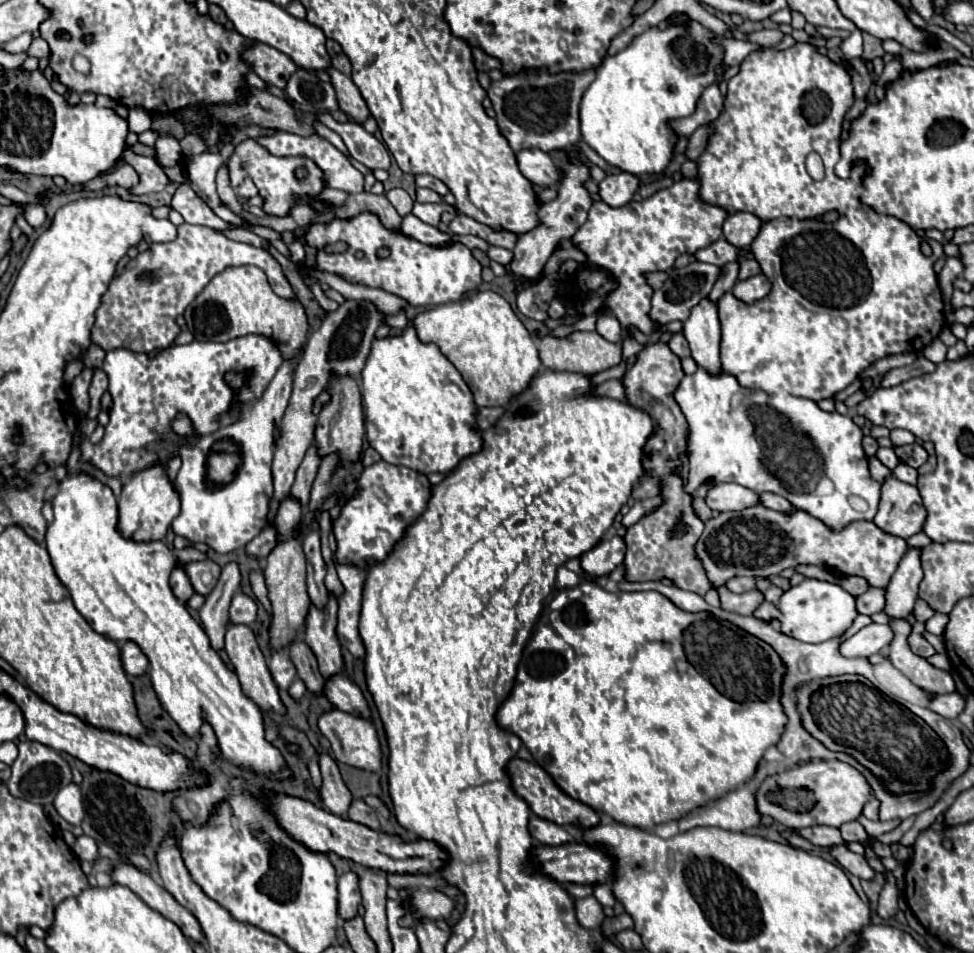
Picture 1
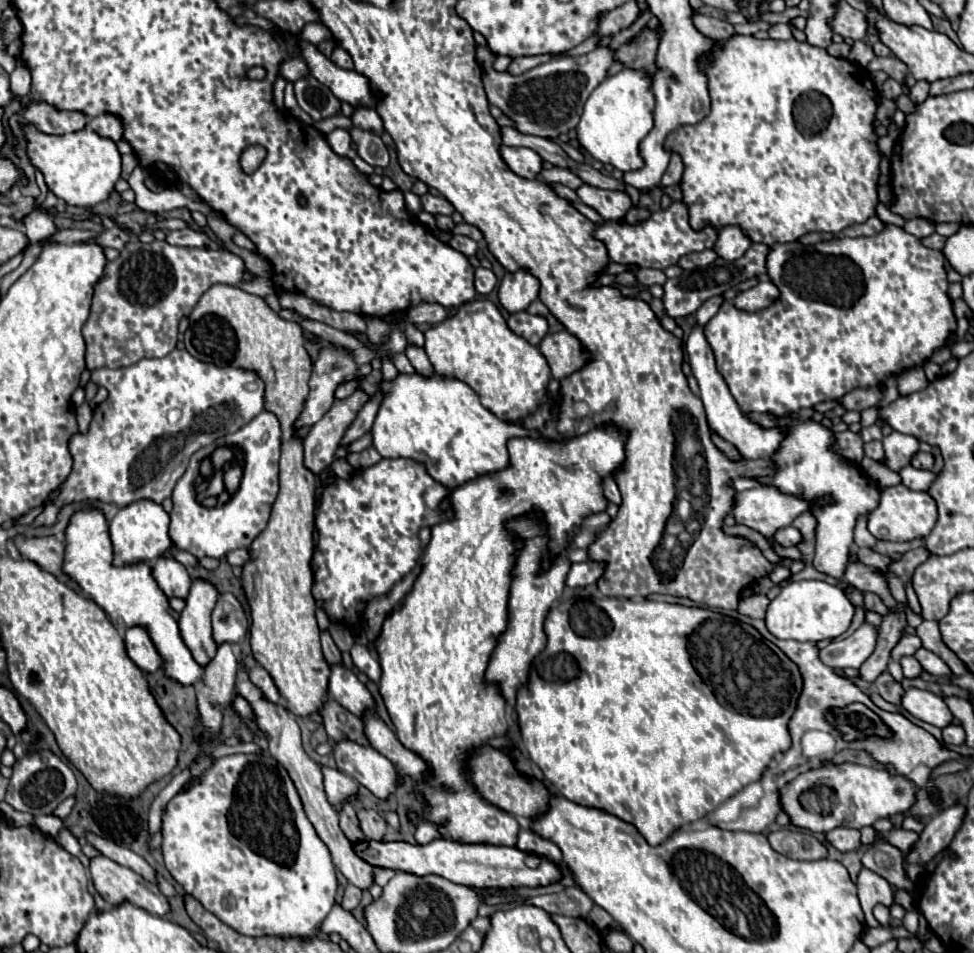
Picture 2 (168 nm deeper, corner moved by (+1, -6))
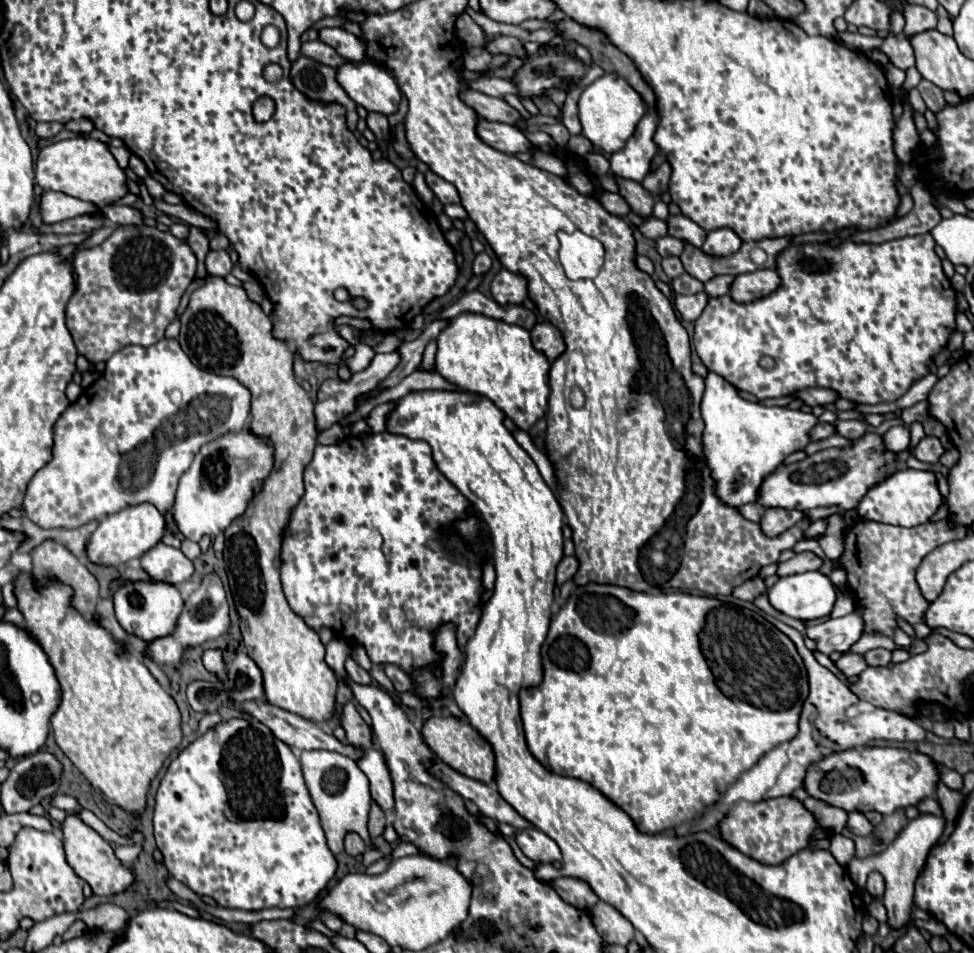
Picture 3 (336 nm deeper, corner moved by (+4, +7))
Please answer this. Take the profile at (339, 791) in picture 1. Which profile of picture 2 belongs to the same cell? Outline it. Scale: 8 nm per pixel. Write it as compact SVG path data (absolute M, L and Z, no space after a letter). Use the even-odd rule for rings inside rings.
M347 803L347 805L341 809L341 813L339 813L339 823L341 823L341 829L343 829L345 837L347 837L353 845L357 845L359 841L367 841L367 839L363 837L363 831L359 829L359 819L357 819L357 815L355 815L353 805Z

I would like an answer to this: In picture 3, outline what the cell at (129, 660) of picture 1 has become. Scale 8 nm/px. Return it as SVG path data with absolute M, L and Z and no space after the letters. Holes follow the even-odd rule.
M132 582L122 586L116 594L114 594L114 608L116 608L116 618L120 622L120 626L128 632L138 636L144 642L154 642L158 638L166 638L176 630L176 622L178 616L182 612L182 596L178 592L176 586L166 584L166 582Z

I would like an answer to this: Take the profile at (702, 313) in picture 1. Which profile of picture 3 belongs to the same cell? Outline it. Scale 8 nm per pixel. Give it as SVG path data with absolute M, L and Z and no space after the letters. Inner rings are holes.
M716 372L704 376L704 398L702 398L702 418L704 418L704 454L712 476L716 476L716 494L726 504L734 508L756 502L756 492L760 480L782 466L782 460L808 444L808 432L818 424L814 414L806 414L792 408L770 408L764 404L754 404L736 392Z

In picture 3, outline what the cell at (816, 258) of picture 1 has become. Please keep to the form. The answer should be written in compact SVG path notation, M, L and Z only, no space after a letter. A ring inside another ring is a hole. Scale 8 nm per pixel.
M906 236L906 238L896 238L890 242L882 244L866 244L866 242L852 242L852 240L842 240L838 246L830 246L826 242L814 242L814 244L792 244L784 248L778 258L776 258L776 270L778 276L782 278L778 290L774 290L770 296L748 302L748 304L738 304L730 296L718 296L710 298L704 312L700 318L694 322L694 348L700 356L700 360L706 364L708 370L720 374L724 380L728 380L734 388L740 392L752 392L756 398L780 398L780 396L792 396L804 388L812 386L822 386L822 388L832 388L836 390L842 398L858 402L858 404L878 404L878 402L894 402L898 400L914 380L922 378L928 374L928 364L930 360L946 346L950 334L954 332L954 316L956 316L956 292L950 284L950 280L942 272L942 260L934 252L934 238L928 236ZM762 356L774 358L772 368L762 368L760 360Z

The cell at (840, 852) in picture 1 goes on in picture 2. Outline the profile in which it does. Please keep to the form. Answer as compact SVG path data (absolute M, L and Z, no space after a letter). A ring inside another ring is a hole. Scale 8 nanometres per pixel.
M861 869L859 879L857 879L857 889L859 889L859 901L865 915L867 927L878 927L879 922L873 916L873 907L877 903L889 907L893 903L893 889L891 885L877 873L869 869Z

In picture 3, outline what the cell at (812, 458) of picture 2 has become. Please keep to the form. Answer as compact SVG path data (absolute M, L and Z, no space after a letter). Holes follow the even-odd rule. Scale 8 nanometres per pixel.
M802 552L786 562L778 564L778 576L790 576L796 572L808 572L808 570L820 570L822 558L814 552Z

